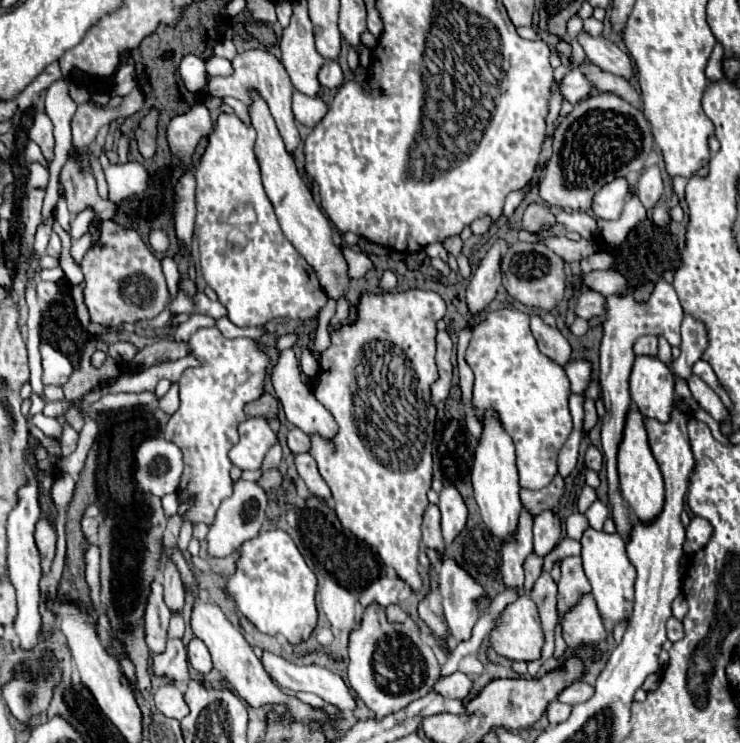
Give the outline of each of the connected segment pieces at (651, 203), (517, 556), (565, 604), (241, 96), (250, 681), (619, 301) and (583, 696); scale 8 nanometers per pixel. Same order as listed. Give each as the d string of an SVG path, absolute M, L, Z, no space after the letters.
M650 166L642 172L640 180L638 180L638 196L640 196L640 202L644 204L646 210L654 208L658 204L658 200L662 198L664 194L664 182L662 182L662 176L660 176L660 170L658 166Z
M522 510L518 518L518 530L510 542L502 546L502 578L506 586L522 586L524 584L524 560L532 552L532 520L530 510Z
M572 556L564 558L562 564L562 578L558 582L558 612L560 616L576 604L580 594L590 592L590 582L582 570L582 560Z
M254 48L254 50L246 50L246 52L240 52L234 60L232 60L232 68L234 72L230 76L214 76L210 78L210 92L212 96L234 96L242 102L248 102L248 96L246 96L246 88L256 88L262 98L268 102L270 106L270 112L276 120L276 126L286 142L286 148L290 154L294 154L298 142L300 142L300 136L298 136L298 130L296 130L296 122L294 122L294 116L292 116L292 110L290 110L290 98L292 98L292 92L294 92L294 86L290 86L290 78L286 74L286 68L282 66L282 62L266 48Z
M174 550L174 554L170 554L168 558L174 562L174 566L178 566L178 572L182 576L184 588L194 596L194 608L192 608L192 614L190 614L190 628L192 628L194 636L200 638L208 646L208 652L212 656L212 664L214 664L216 670L220 670L220 674L228 682L228 686L232 690L236 690L236 694L244 702L248 702L250 706L254 706L254 708L264 706L264 704L282 704L282 706L288 708L288 716L292 720L306 720L306 722L324 720L324 722L328 722L328 716L326 716L324 710L314 710L312 706L308 706L308 704L304 704L304 702L300 702L296 698L288 698L284 692L280 692L272 684L270 676L266 674L266 670L262 670L260 660L256 658L252 646L244 640L244 636L226 620L226 616L222 614L222 610L214 602L210 602L210 600L206 600L206 598L200 596L198 586L196 586L196 580L194 580L194 574L190 572L188 562L184 560L182 552L180 550Z
M660 280L660 292L652 292L650 300L646 300L646 302L638 302L634 298L632 286L628 286L626 292L622 292L618 296L614 296L614 294L606 296L606 314L604 316L606 316L606 320L602 324L604 336L600 342L600 376L598 376L600 384L602 384L602 400L606 406L606 416L602 422L602 450L606 456L608 484L610 484L608 494L610 494L610 502L614 506L616 530L624 538L628 538L632 524L630 524L628 508L618 490L616 452L618 452L618 444L622 438L626 412L632 406L630 392L628 392L628 378L630 378L630 370L632 370L632 362L634 362L634 342L644 334L662 334L670 342L670 346L680 346L680 322L682 322L684 312L682 312L676 290L666 280Z
M574 682L574 684L570 684L560 696L558 696L558 700L562 702L566 702L566 704L580 704L580 702L586 702L586 700L590 700L594 696L594 686L590 686L590 684L586 684L586 682Z

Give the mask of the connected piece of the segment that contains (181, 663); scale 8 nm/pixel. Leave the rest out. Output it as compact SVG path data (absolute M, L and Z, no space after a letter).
M168 640L166 650L162 654L152 656L152 674L168 676L178 688L188 684L190 672L186 662L186 648L180 640Z

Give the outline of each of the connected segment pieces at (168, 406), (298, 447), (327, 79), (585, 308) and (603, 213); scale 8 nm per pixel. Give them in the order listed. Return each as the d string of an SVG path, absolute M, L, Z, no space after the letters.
M174 382L170 386L170 390L162 396L160 400L160 408L166 412L166 414L172 414L178 410L178 404L180 404L180 398L178 398L178 382Z
M292 428L292 430L288 432L288 448L290 448L294 454L308 452L308 450L310 450L310 438L308 438L308 434L304 434L304 432L298 430L298 428Z
M334 60L324 62L322 70L318 72L318 80L320 80L320 86L326 86L326 88L338 88L338 86L342 84L338 62L334 62Z
M588 290L584 292L578 302L576 302L576 308L574 308L576 316L588 320L592 316L602 316L604 314L604 296L594 292L594 290Z
M616 178L614 182L606 184L592 202L592 210L602 220L618 220L624 208L624 200L628 194L626 178Z

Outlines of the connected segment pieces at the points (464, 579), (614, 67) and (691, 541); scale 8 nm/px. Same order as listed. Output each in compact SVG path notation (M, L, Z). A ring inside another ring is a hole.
M444 558L438 568L440 578L440 594L444 616L450 626L450 632L458 640L470 638L472 626L476 624L480 612L474 606L474 600L484 594L480 582L470 578L454 558Z
M584 32L578 36L578 42L582 44L586 56L594 64L598 64L602 70L606 70L610 74L618 74L620 78L626 78L626 80L632 80L632 76L636 76L630 54L626 54L626 50L616 46L614 42L602 38L602 36L590 38Z
M694 516L690 520L690 524L686 526L686 542L684 542L684 552L698 552L710 538L712 534L712 526L708 524L708 520Z

